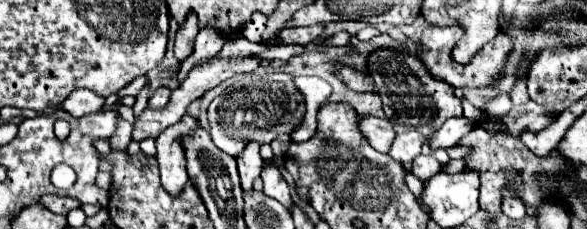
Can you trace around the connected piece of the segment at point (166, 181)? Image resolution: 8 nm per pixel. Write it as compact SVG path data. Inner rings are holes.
M185 114L181 121L168 127L156 139L156 159L162 185L172 195L178 195L188 181L184 139L192 137L196 127L198 119L194 115Z

